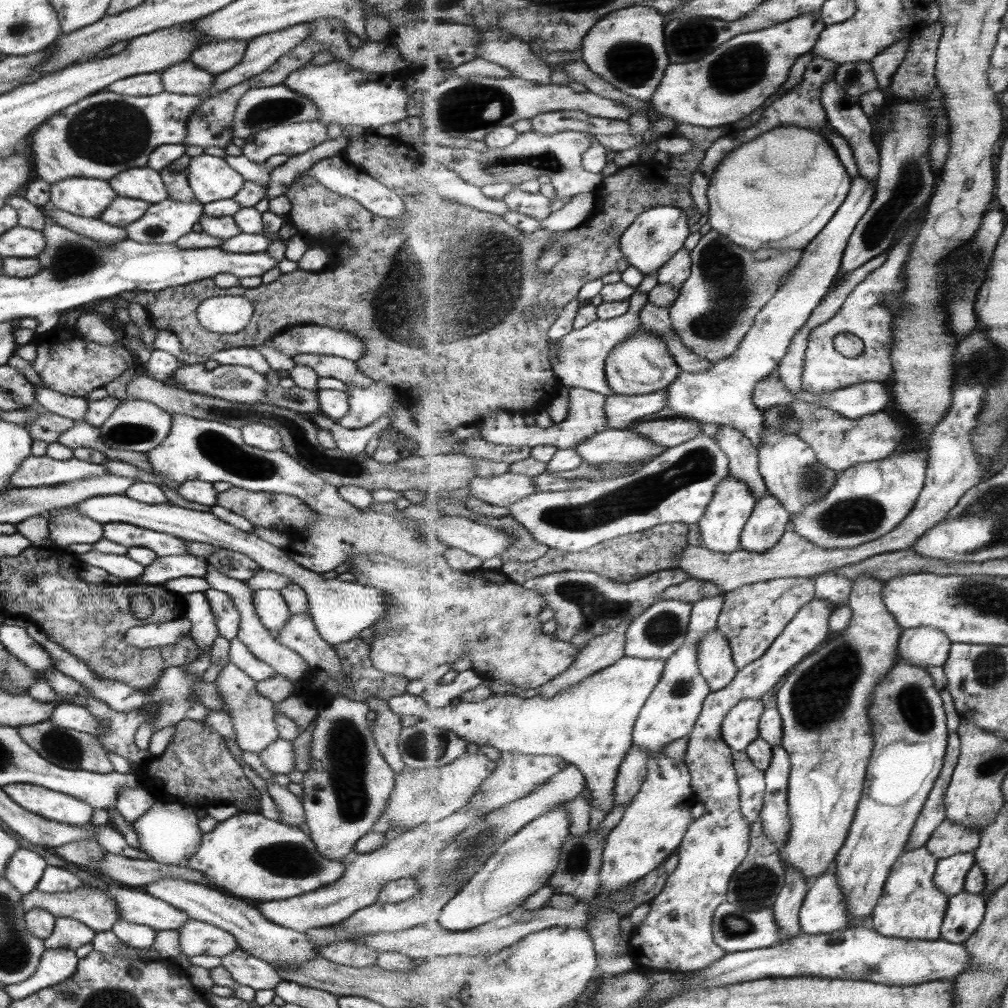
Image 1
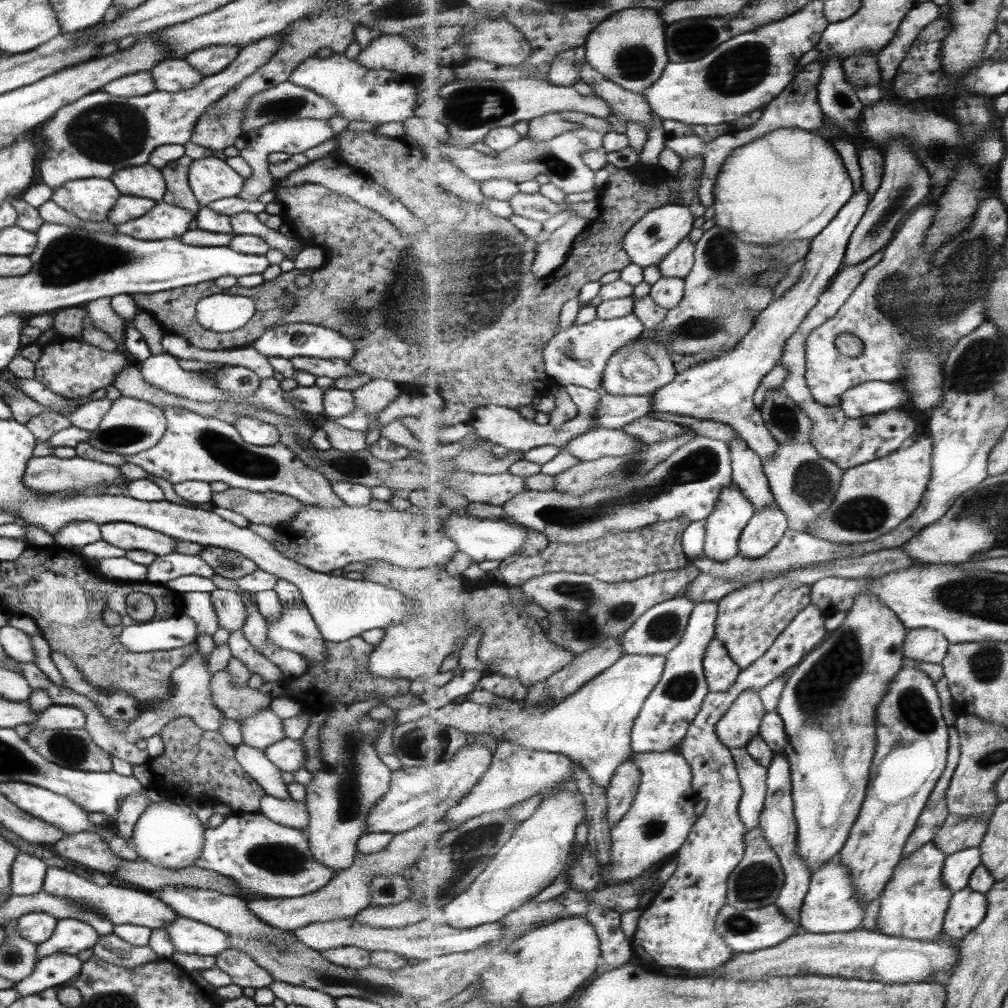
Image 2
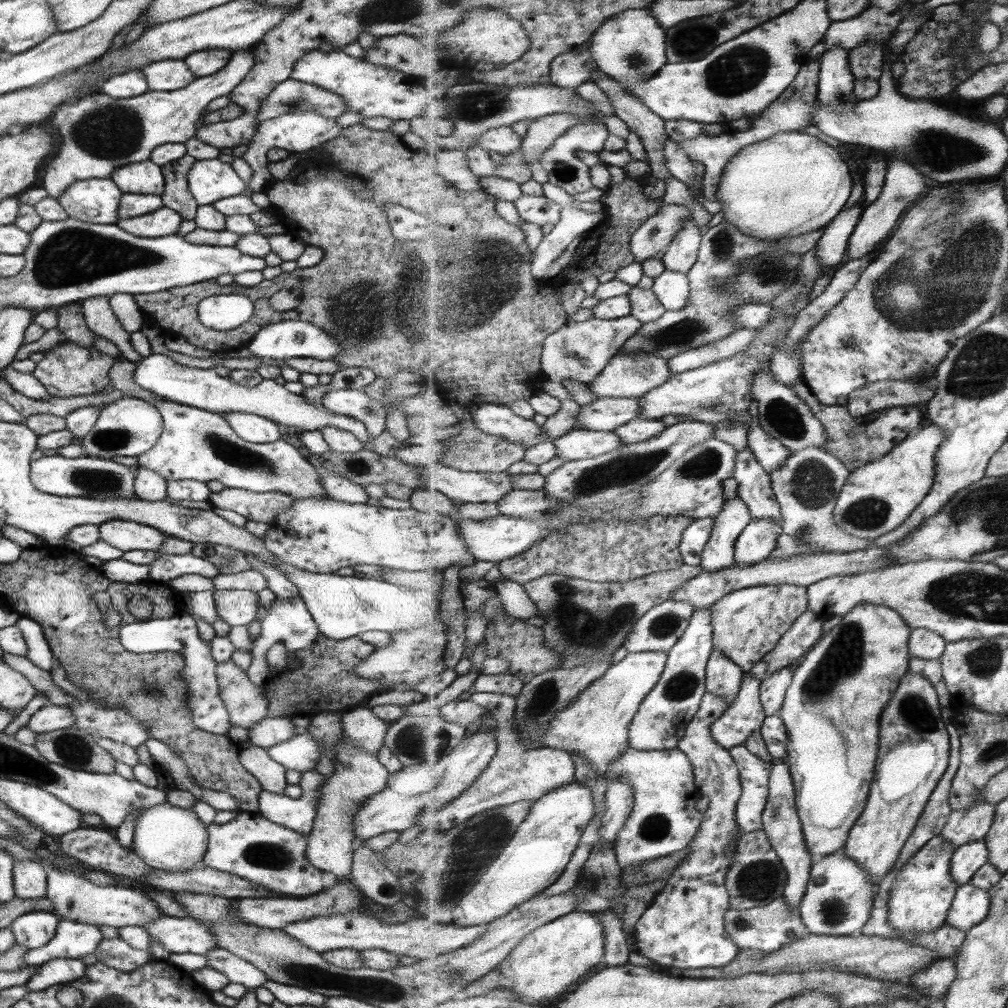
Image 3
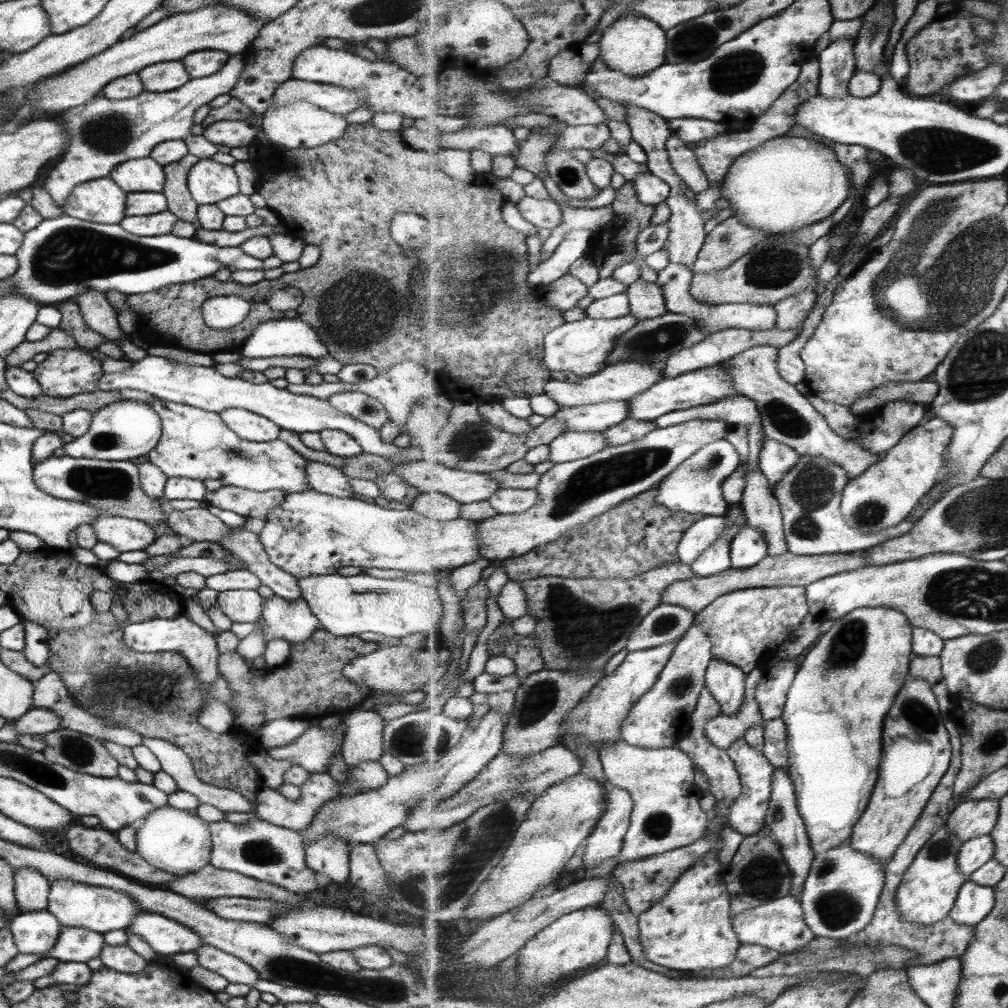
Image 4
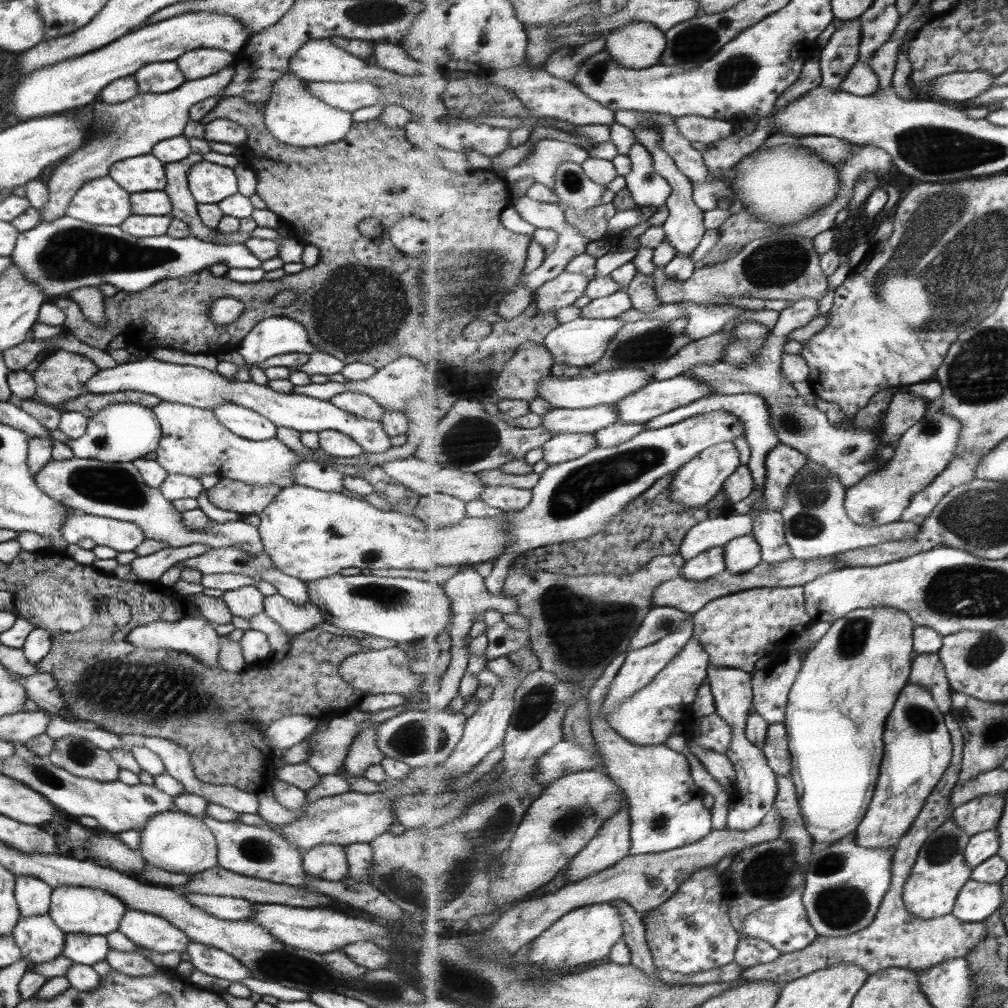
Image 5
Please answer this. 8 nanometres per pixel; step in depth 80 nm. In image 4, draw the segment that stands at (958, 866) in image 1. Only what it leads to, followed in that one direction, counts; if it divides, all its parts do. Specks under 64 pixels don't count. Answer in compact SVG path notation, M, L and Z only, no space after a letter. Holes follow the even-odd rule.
M991 833L967 840L960 852L960 871L970 877L976 870L993 860L995 854L996 841Z

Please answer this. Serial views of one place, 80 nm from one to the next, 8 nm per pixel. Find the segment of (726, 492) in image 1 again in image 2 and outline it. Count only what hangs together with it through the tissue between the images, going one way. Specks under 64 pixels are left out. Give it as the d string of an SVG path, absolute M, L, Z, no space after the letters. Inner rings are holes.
M737 484L725 487L719 504L707 518L705 555L725 562L740 553L740 538L756 508Z

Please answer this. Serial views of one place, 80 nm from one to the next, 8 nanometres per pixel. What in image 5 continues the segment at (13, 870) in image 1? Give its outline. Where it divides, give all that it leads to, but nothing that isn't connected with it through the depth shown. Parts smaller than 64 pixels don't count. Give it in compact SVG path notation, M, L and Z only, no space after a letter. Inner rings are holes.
M34 876L14 877L14 900L21 917L37 916L48 911L51 887Z

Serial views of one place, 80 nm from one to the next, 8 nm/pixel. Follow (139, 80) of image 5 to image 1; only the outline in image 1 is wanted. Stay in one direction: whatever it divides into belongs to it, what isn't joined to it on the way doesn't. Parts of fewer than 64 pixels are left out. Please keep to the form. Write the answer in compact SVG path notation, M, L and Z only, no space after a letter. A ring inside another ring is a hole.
M187 60L172 64L159 72L165 92L183 94L201 94L211 88L214 76L197 68L196 64Z

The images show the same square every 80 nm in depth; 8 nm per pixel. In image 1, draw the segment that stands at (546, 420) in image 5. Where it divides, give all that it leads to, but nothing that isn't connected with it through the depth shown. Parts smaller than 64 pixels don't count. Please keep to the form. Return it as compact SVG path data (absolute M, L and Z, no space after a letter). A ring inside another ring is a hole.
M666 389L644 395L609 395L605 403L607 426L621 430L643 416L655 414L668 406Z

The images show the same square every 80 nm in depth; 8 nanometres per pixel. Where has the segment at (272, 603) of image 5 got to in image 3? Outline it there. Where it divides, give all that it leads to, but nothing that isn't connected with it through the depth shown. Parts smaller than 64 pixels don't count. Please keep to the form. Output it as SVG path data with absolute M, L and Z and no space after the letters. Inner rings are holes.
M279 599L271 605L268 610L261 611L260 618L261 633L259 637L253 641L253 648L251 649L251 663L245 671L246 678L258 690L262 690L263 685L269 681L268 665L266 664L265 656L269 654L271 649L280 645L282 651L295 653L299 650L311 649L315 639L319 637L317 626L312 620L312 616L306 611L304 602L299 599Z

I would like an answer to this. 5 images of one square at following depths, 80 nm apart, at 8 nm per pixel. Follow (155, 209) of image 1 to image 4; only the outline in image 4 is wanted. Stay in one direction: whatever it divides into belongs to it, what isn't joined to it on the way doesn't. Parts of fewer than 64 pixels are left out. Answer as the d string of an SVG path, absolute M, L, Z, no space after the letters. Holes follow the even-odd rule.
M167 210L146 216L124 216L119 226L129 234L140 237L169 234L178 219Z

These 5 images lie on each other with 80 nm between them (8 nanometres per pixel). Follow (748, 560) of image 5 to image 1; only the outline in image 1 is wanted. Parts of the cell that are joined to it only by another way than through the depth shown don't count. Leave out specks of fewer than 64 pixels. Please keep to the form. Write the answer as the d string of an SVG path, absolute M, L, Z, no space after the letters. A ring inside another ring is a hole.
M765 495L744 526L741 548L758 553L772 549L789 530L792 515L776 496Z

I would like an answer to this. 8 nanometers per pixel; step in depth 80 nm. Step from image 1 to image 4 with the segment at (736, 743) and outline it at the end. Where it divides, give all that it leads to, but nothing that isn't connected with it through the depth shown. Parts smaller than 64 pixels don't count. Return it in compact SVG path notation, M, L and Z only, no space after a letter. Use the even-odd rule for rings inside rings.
M760 668L748 673L748 699L745 700L741 711L735 716L725 716L721 714L706 723L706 735L715 746L727 750L740 738L744 738L749 728L766 721L761 712L760 705L757 704L757 700L755 700L757 683L763 678L764 671Z

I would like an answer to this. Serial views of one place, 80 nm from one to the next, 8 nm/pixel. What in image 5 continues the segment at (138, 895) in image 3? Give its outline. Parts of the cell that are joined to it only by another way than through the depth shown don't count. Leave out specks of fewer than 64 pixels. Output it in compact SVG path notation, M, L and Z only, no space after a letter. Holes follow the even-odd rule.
M57 885L51 889L50 902L46 912L64 933L81 933L109 936L117 930L121 917L126 911L123 902L110 892L82 886Z

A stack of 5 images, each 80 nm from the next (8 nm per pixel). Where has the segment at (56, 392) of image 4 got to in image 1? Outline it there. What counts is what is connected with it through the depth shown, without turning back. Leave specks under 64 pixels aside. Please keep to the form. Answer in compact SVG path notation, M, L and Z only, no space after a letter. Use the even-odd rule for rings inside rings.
M55 327L49 332L35 335L34 359L30 362L45 388L59 394L86 399L93 388L110 387L122 372L133 366L136 358L123 341L102 345L81 336L76 329Z

